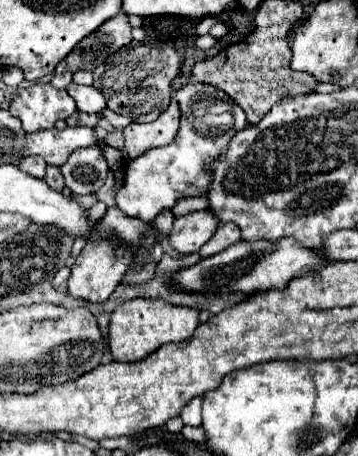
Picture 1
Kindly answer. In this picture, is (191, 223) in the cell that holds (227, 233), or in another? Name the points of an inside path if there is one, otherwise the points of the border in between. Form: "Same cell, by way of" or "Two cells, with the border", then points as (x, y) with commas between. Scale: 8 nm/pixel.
Two cells, with the border (198, 253), (200, 248), (210, 238), (214, 237), (221, 223)

